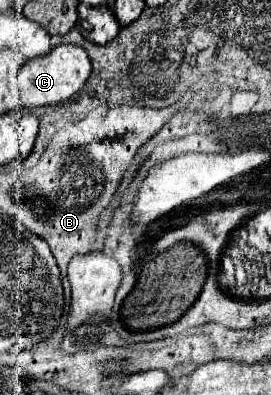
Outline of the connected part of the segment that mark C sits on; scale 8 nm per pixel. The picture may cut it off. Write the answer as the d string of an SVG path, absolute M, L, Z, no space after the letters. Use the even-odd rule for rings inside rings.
M61 43L53 47L49 53L23 61L19 67L21 77L21 103L25 107L41 107L41 105L57 105L73 97L87 81L91 73L91 61L85 49L73 43Z

